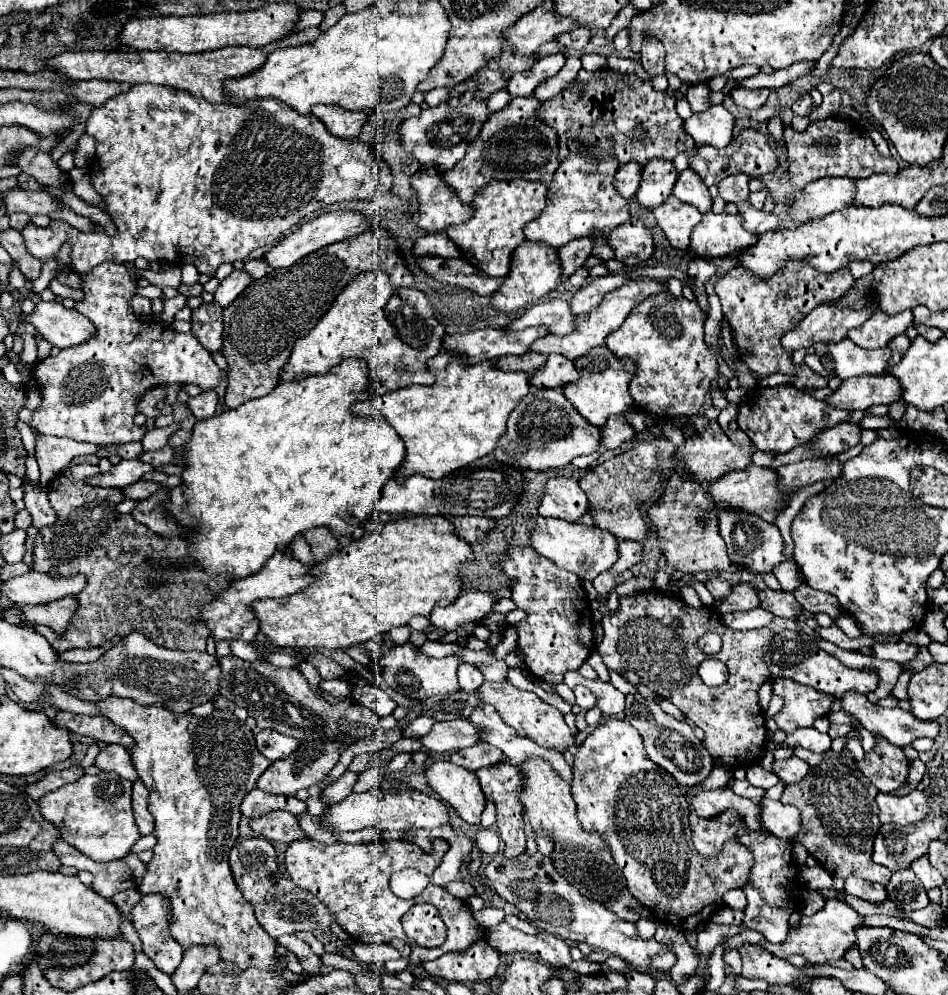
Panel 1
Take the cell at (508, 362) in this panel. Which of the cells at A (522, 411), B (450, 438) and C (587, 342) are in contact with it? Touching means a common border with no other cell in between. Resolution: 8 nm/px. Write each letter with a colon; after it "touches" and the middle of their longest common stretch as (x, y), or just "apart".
A: apart
B: touches (506, 370)
C: touches (538, 352)

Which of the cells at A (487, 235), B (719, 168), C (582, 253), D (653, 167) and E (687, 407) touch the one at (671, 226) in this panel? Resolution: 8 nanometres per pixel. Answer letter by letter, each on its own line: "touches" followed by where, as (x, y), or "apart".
A: apart
B: apart
C: apart
D: touches (662, 202)
E: apart

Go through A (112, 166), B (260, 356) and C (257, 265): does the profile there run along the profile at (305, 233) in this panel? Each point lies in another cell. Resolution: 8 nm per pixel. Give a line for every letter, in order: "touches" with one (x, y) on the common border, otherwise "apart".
A: touches (291, 231)
B: touches (318, 250)
C: touches (266, 262)

